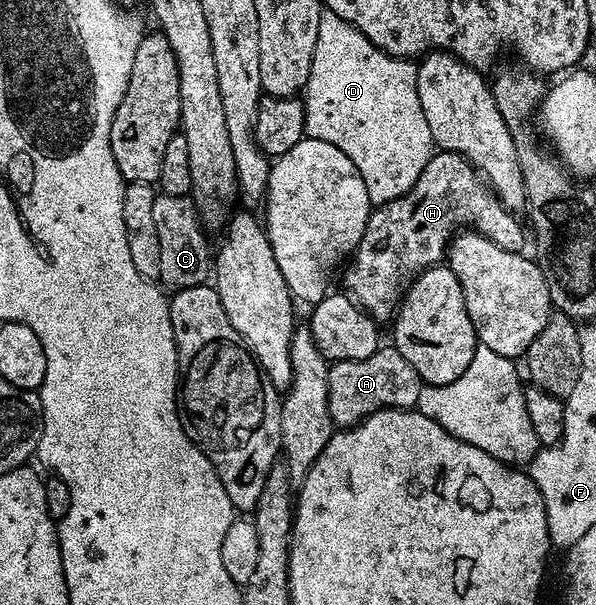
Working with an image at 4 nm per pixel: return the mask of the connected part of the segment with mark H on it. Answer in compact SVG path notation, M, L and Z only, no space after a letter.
M435 151L420 178L403 196L371 211L358 248L349 261L345 291L369 316L379 322L389 321L412 281L426 269L443 263L450 241L459 230L478 232L496 242L500 250L525 253L528 232L518 218L506 209L478 169L463 156Z

